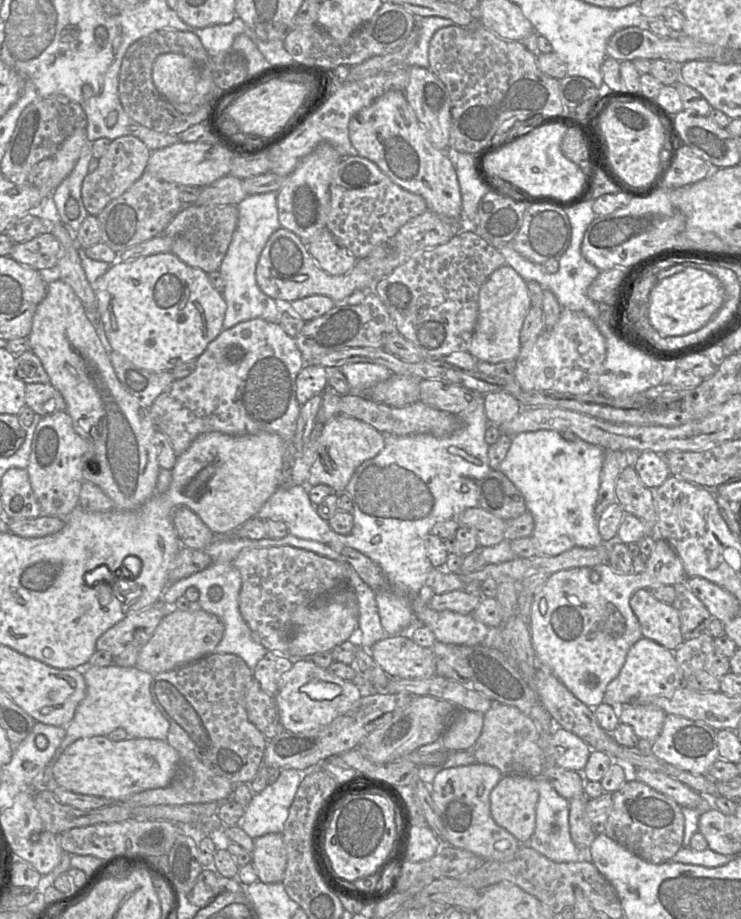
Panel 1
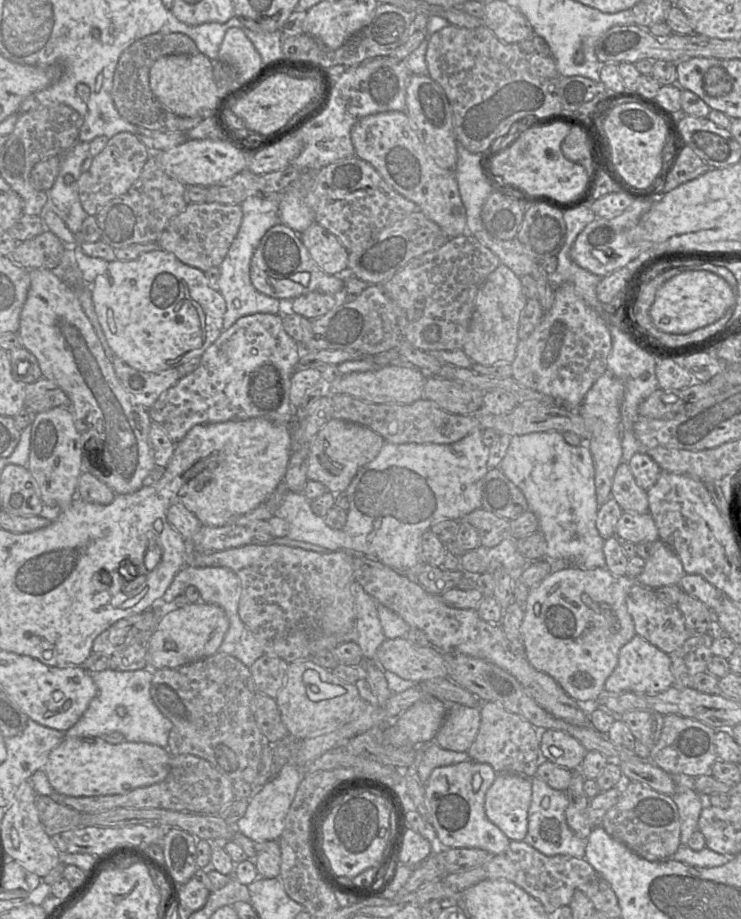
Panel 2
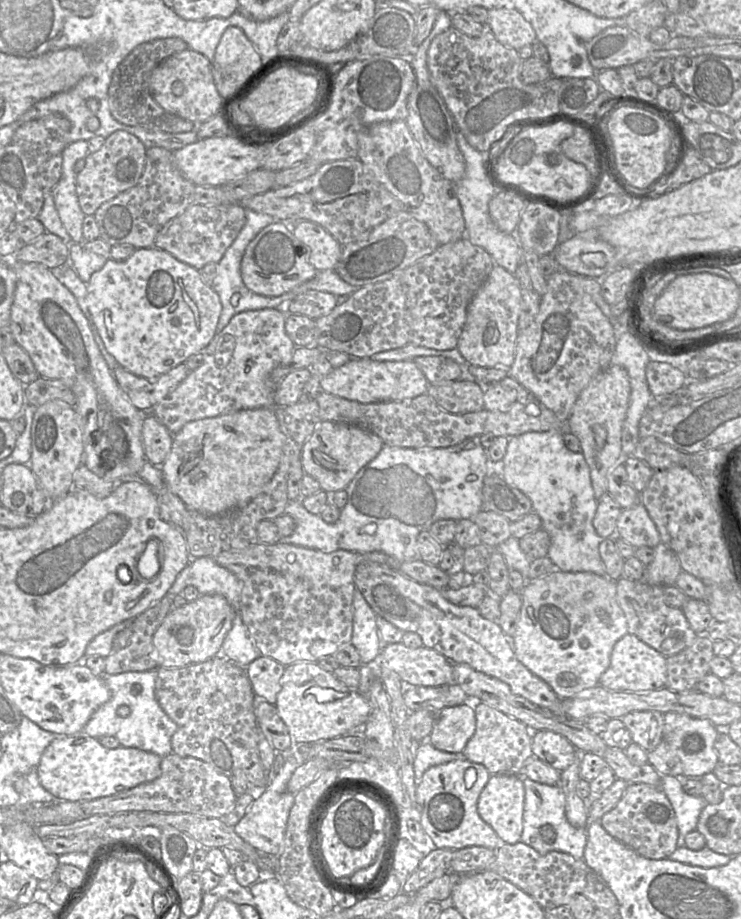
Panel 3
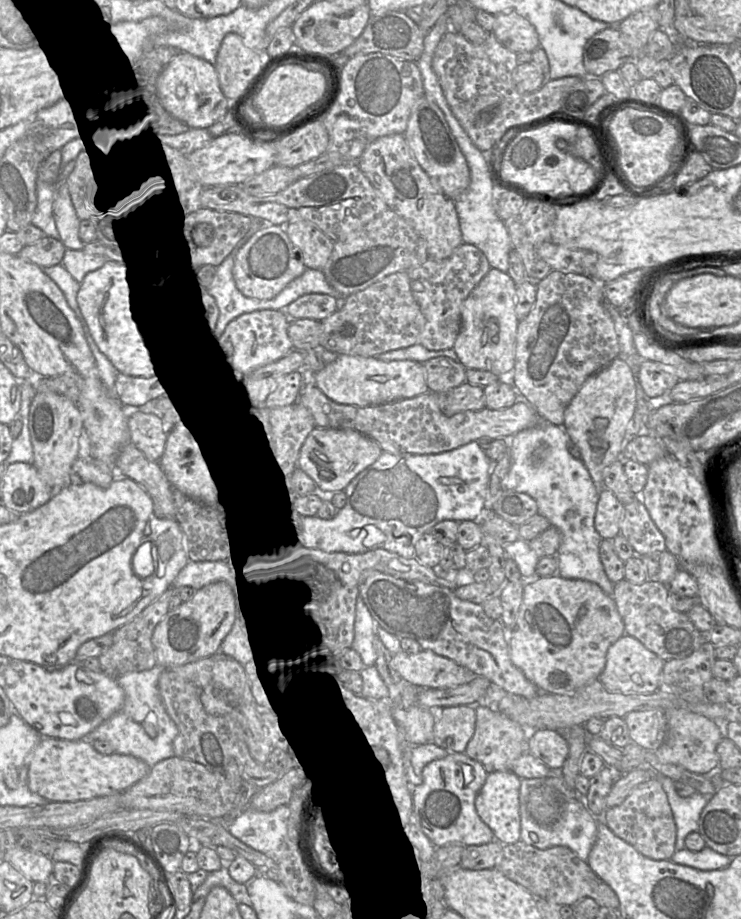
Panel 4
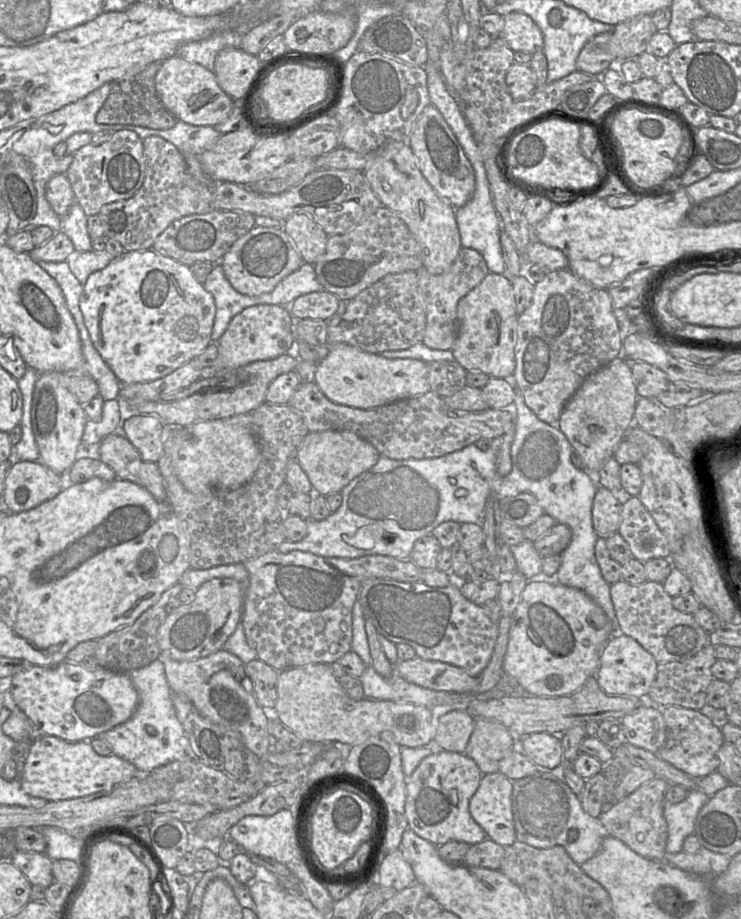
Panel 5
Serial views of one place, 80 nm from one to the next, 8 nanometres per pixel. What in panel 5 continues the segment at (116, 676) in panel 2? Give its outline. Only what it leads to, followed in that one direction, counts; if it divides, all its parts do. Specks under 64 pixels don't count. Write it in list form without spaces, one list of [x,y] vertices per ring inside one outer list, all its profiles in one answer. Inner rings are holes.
[[[156,659],[151,664],[127,674],[138,692],[139,704],[130,719],[96,738],[109,744],[112,754],[133,764],[139,773],[149,773],[155,768],[185,758],[187,754],[184,729],[176,715],[163,662]],[[147,725],[156,729],[155,735],[147,733]]]

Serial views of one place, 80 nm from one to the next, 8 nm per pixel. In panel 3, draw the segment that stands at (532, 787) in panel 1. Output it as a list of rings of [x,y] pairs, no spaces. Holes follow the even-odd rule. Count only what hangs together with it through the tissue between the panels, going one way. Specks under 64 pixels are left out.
[[[495,774],[480,793],[477,811],[504,843],[515,844],[523,832],[524,800],[521,775]]]

